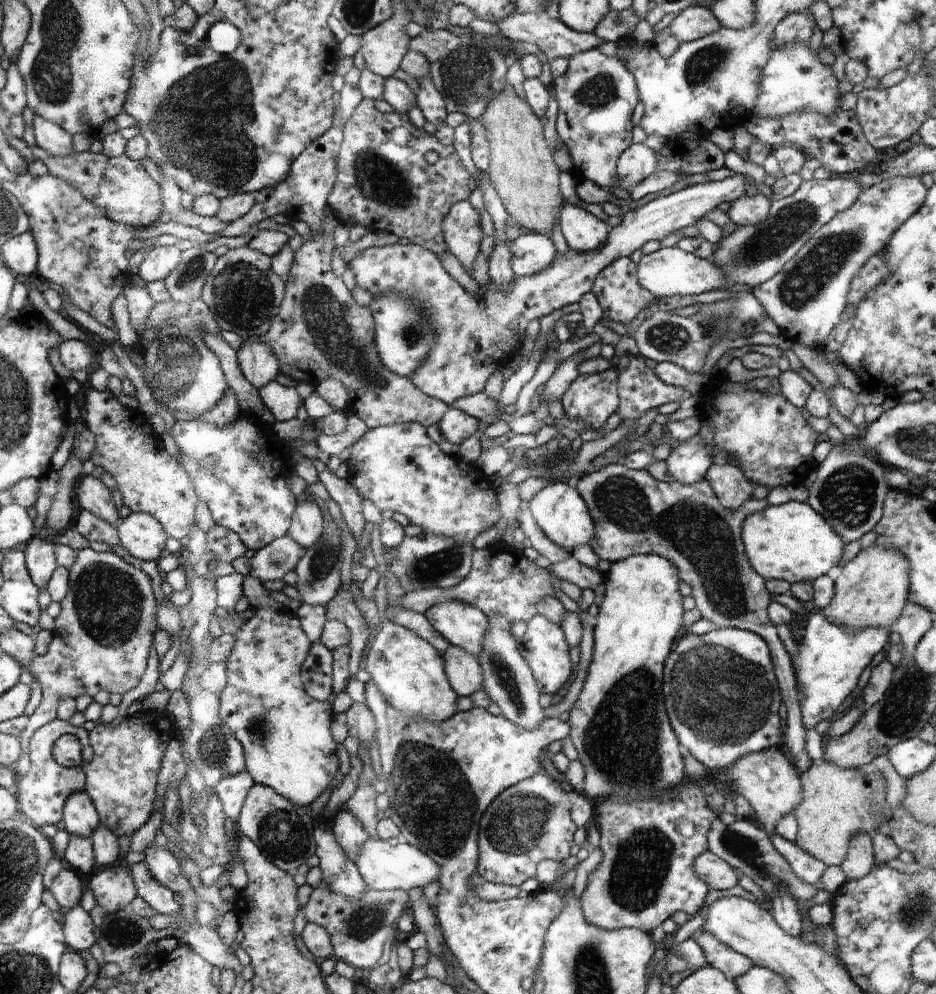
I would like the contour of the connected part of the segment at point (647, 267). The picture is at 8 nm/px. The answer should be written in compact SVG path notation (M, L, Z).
M661 247L649 255L643 255L636 264L636 276L642 286L648 289L655 298L662 296L680 296L700 294L729 284L723 272L710 262L709 258L701 259L695 254L687 253L678 247Z

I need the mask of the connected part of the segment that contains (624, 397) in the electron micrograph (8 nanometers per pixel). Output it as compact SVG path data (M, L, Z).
M622 337L615 348L615 355L618 356L618 362L615 367L620 373L618 380L618 394L620 398L618 414L623 420L633 418L637 420L648 410L658 408L666 403L679 403L688 396L687 392L680 387L667 385L657 374L654 374L648 366L646 360L642 358L642 354L638 352L634 337Z

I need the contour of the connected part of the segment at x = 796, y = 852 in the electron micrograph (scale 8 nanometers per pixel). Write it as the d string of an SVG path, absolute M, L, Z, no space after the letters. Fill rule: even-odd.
M773 832L772 844L775 849L786 859L792 872L803 882L809 885L816 885L820 880L827 865L820 862L817 858L810 856L802 850L795 842L791 843L784 840Z

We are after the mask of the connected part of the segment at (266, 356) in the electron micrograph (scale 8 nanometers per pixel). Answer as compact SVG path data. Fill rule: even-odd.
M246 341L237 349L237 359L245 379L257 389L272 383L278 376L278 361L269 344L264 341Z

